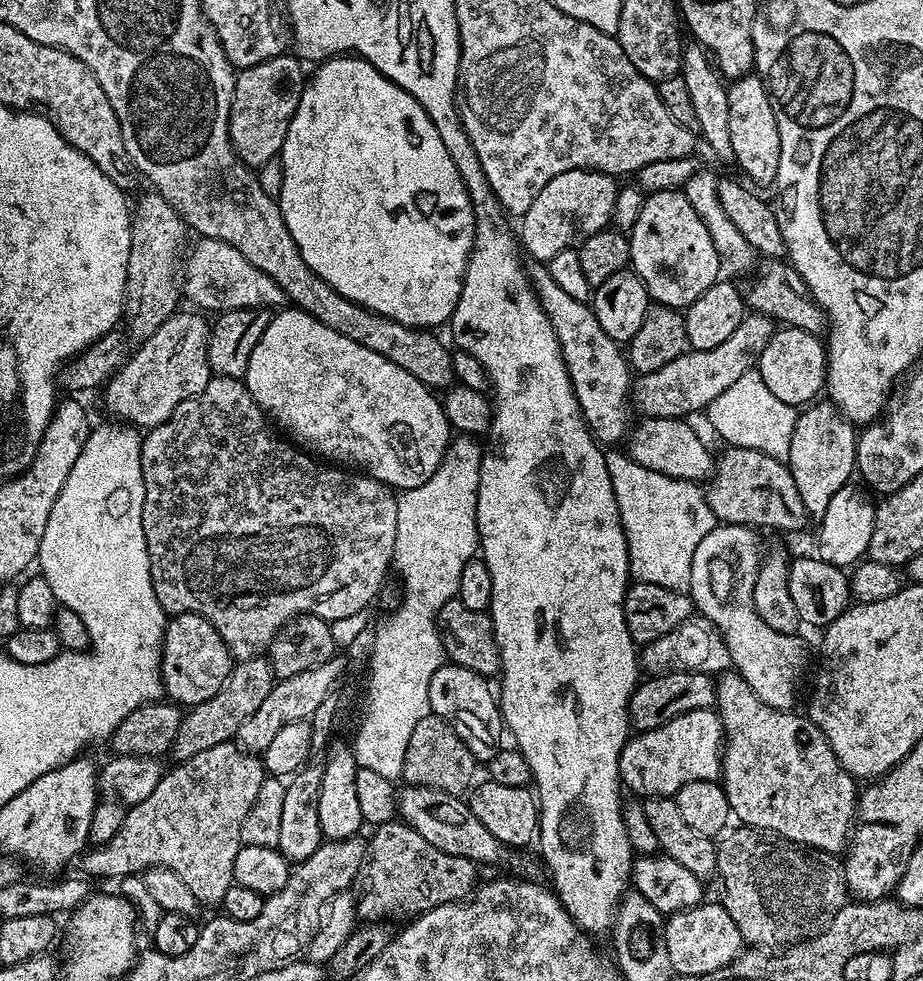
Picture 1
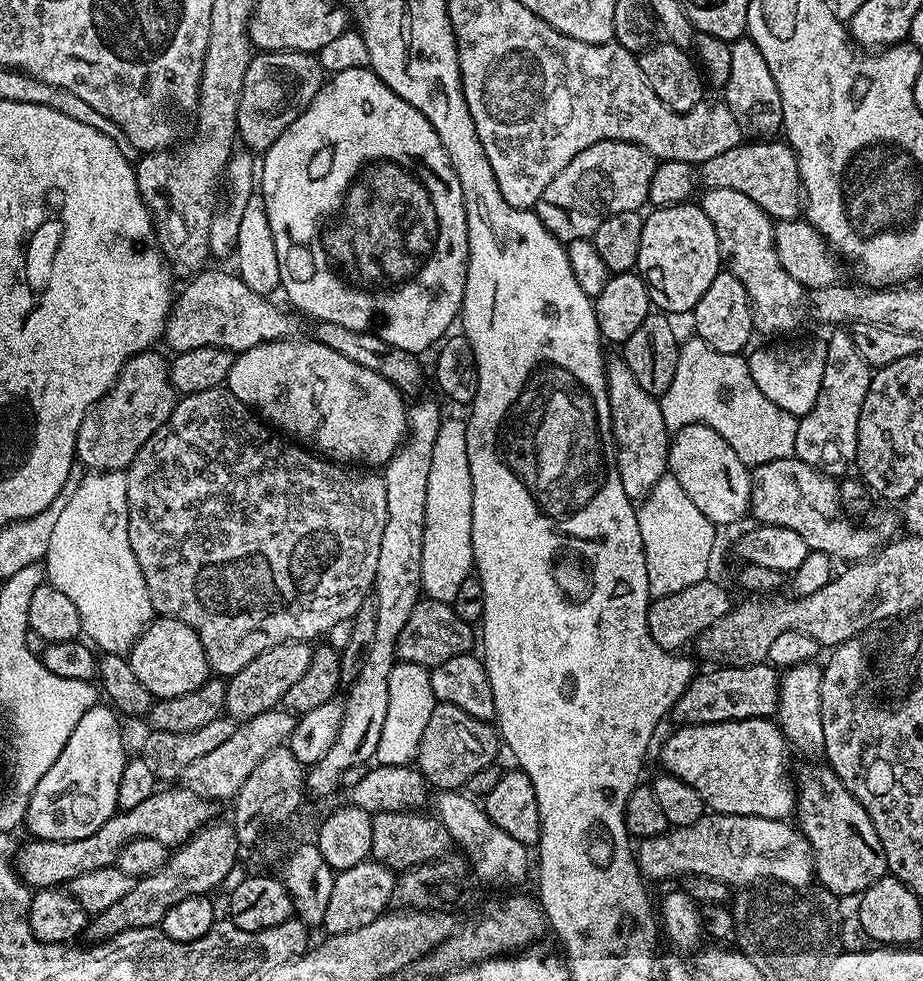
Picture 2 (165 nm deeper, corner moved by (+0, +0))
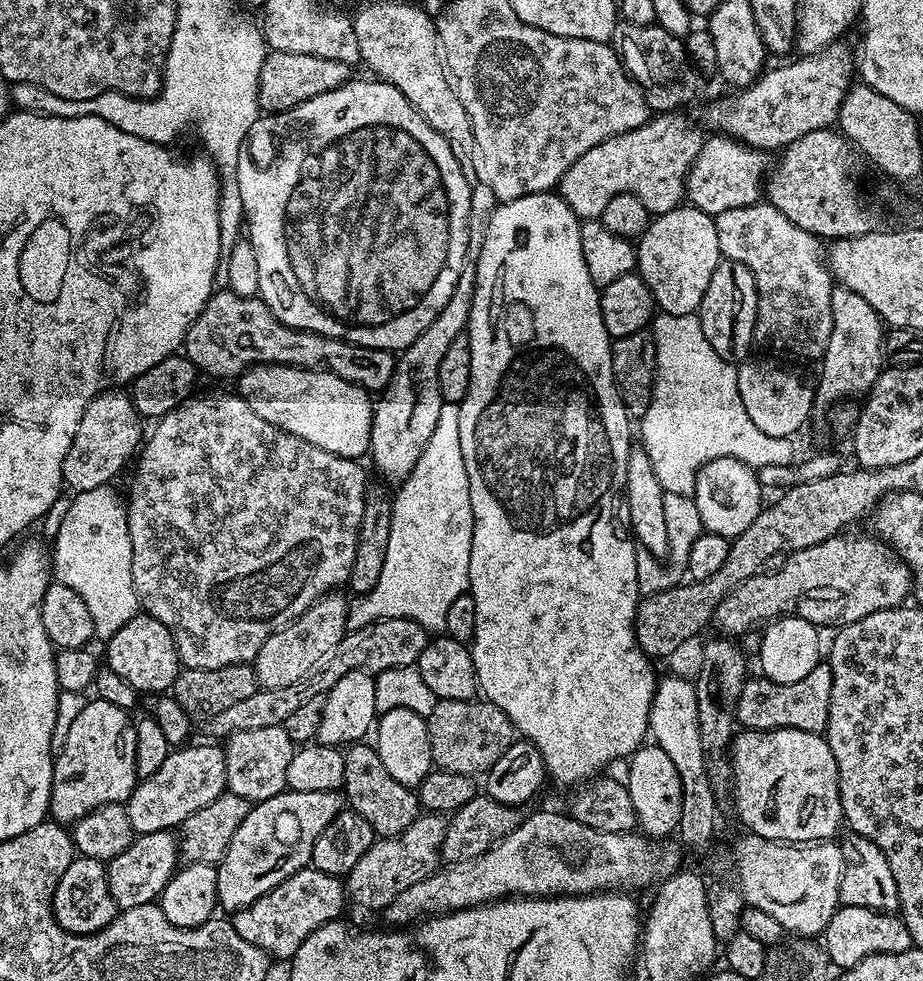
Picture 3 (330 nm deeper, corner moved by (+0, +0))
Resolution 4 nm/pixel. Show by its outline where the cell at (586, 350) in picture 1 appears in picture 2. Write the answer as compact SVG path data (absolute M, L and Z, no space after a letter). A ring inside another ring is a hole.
M609 359L604 373L610 398L612 437L616 443L618 478L622 478L622 490L626 490L626 498L639 502L648 497L650 490L654 490L656 483L669 471L670 430L662 418L659 399L638 386L624 359Z

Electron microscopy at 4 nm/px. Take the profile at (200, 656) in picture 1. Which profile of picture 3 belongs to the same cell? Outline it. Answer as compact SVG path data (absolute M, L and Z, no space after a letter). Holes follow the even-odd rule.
M137 614L130 618L130 622L126 622L126 626L118 630L118 634L107 640L106 648L106 666L114 670L114 674L126 678L126 682L130 682L130 686L134 686L140 694L167 693L182 670L180 655L170 630L166 630L166 626L158 622L158 618L147 614Z

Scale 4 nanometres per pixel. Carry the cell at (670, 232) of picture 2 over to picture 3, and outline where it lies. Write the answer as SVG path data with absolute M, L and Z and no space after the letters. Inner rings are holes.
M681 206L655 217L638 238L638 275L652 291L655 307L670 314L693 314L722 259L713 217L691 206Z

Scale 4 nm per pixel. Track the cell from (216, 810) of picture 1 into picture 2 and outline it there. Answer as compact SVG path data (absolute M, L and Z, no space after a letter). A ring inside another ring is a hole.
M168 786L158 790L146 802L134 806L134 810L117 811L94 834L73 840L37 840L29 839L29 844L19 849L18 871L20 879L33 890L55 888L67 885L69 880L79 878L81 874L90 874L90 870L111 868L116 863L118 854L125 844L138 838L154 838L169 846L186 843L199 828L213 819L213 801L201 798L189 788ZM177 787L177 788L174 788ZM20 860L20 864L19 864Z

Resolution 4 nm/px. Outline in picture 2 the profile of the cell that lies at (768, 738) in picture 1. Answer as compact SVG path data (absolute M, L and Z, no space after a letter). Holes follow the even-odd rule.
M821 768L820 784L799 789L794 816L800 819L798 827L812 848L814 876L818 884L820 880L819 887L823 891L833 892L837 898L856 898L874 881L886 875L886 854L882 850L878 830L874 830L874 822L870 822L870 814L866 814L858 798L854 798L854 794L842 786L842 778L838 778L832 768Z

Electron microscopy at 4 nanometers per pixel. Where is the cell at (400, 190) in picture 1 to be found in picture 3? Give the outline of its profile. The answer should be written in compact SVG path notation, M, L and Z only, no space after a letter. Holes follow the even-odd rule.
M379 78L367 79L349 79L347 84L329 92L320 92L290 110L257 116L238 154L236 177L242 194L246 236L252 242L254 255L258 257L258 296L264 305L291 328L317 332L358 346L403 350L412 345L414 338L418 338L418 334L422 334L434 318L438 318L438 310L442 310L442 306L450 302L450 294L454 294L454 286L458 283L458 274L462 274L466 258L473 185L468 184L464 177L452 153L455 152L453 145L420 117L407 98L392 84L386 84Z

